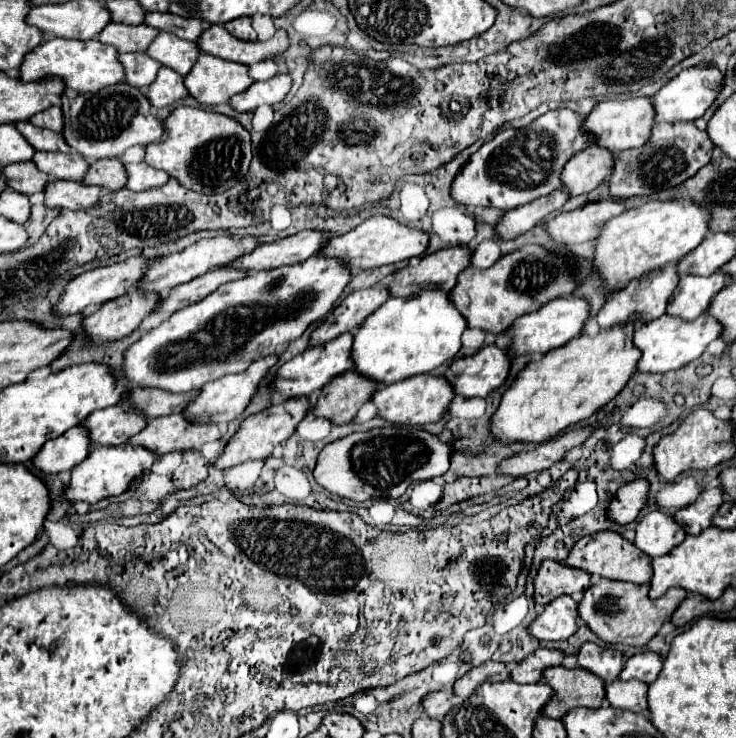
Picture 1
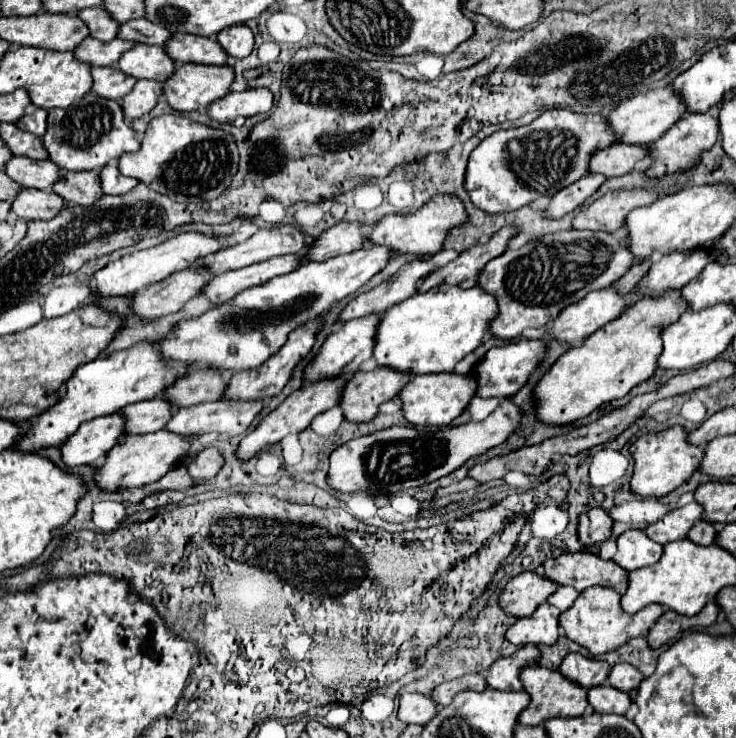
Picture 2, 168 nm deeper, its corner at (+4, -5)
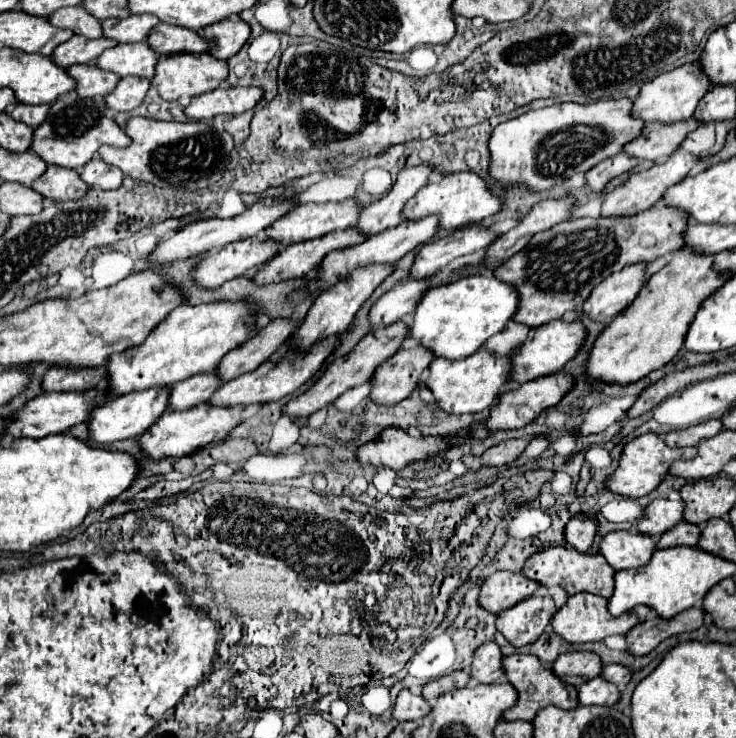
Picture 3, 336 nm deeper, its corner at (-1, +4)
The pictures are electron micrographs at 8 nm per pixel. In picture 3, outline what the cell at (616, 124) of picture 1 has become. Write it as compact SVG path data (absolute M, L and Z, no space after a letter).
M698 63L682 65L674 71L668 71L648 83L642 85L638 97L634 99L632 115L636 119L642 119L644 123L676 123L676 121L688 121L698 105L698 101L704 97L704 93L710 91L712 85L708 85L708 77L704 77L704 71Z

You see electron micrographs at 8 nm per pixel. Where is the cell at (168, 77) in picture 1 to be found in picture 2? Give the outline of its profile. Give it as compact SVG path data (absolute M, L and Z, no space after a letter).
M139 80L133 90L119 102L123 106L123 114L127 120L135 120L145 116L147 112L153 110L161 96L163 88L159 82L153 80Z

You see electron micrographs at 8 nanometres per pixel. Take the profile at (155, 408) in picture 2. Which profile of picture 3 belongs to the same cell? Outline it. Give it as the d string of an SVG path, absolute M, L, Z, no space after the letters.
M202 373L202 375L190 377L188 381L180 381L172 385L168 393L168 409L172 411L192 409L204 403L220 385L222 381L218 379L216 373Z

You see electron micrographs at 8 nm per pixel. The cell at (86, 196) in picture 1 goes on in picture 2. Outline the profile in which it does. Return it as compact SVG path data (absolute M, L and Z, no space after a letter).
M23 188L11 204L11 212L25 220L49 220L63 208L63 198L51 190Z

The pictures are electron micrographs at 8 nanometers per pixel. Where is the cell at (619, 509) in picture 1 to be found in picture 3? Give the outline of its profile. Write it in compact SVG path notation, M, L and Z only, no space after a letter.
M578 513L566 523L566 541L578 551L588 551L598 533L598 519L594 513Z

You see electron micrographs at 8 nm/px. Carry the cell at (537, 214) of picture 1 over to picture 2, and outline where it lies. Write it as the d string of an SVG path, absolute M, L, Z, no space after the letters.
M589 174L585 178L581 178L579 182L573 182L571 186L563 188L561 192L557 192L551 200L551 204L547 206L545 214L549 218L561 218L569 212L573 212L575 208L579 208L591 194L597 192L597 188L607 180L607 176L603 174Z

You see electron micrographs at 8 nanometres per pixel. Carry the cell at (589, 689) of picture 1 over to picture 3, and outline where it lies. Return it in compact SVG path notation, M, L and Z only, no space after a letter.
M516 653L516 655L510 655L510 657L504 657L504 669L506 669L508 681L518 691L518 703L504 713L506 721L512 721L512 719L532 721L536 717L536 713L540 709L548 707L548 705L556 705L556 707L562 707L562 709L576 709L580 705L578 689L568 685L568 683L564 683L562 679L558 679L554 675L554 671L550 667L546 667L536 655Z

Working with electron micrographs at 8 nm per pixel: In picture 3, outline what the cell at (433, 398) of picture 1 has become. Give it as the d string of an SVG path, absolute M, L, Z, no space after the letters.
M478 351L472 357L460 361L440 361L434 359L430 363L430 377L426 379L426 387L432 391L436 405L454 415L462 413L478 413L492 405L498 397L502 385L506 385L510 371L510 355L492 355L488 351Z

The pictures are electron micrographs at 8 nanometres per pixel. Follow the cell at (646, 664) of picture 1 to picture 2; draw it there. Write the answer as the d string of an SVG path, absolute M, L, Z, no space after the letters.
M617 664L617 666L613 666L611 674L607 678L607 682L613 688L621 690L621 692L629 692L629 690L637 688L641 680L643 680L641 672L637 668L633 668L631 664Z

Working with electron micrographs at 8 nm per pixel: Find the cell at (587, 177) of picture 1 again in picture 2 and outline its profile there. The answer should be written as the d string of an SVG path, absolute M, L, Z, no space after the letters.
M613 144L597 154L591 156L591 172L599 172L605 174L609 178L613 176L623 176L631 170L635 170L635 164L639 160L643 160L645 156L649 156L649 148L641 146L641 144Z

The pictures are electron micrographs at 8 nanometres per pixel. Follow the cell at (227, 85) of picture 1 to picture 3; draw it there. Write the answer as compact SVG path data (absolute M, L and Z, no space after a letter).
M178 53L178 55L170 55L170 57L160 57L160 65L156 65L156 75L152 77L152 87L158 89L158 95L164 101L178 101L182 97L198 97L202 93L214 91L224 79L228 77L228 61L222 61L218 57L214 57L212 53Z

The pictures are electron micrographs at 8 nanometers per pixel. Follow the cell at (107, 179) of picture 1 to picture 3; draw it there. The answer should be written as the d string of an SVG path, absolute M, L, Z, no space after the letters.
M50 165L42 177L32 183L32 189L54 201L74 201L88 193L88 185L82 181L76 169Z

